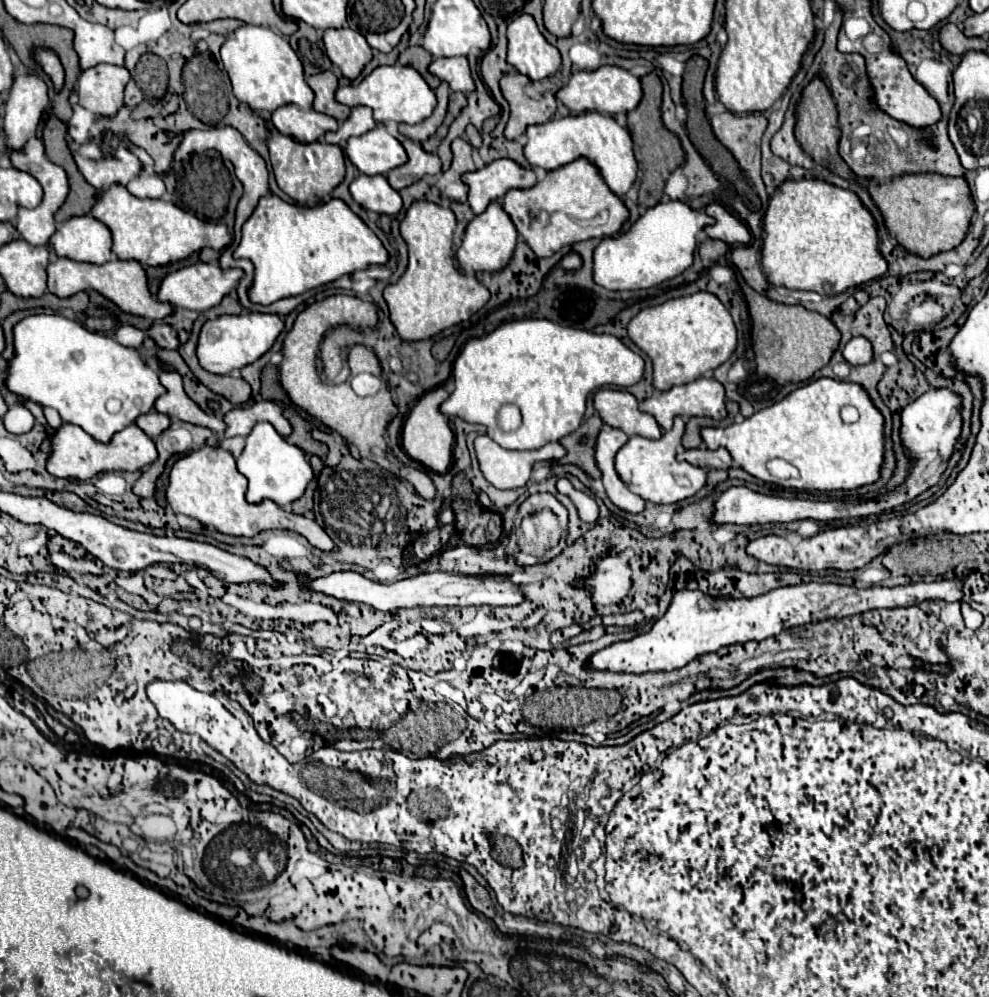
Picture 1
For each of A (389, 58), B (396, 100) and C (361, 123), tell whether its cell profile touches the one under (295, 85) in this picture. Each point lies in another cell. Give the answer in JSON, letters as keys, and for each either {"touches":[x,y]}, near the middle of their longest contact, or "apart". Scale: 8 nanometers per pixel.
{"A":"apart","B":"apart","C":"apart"}

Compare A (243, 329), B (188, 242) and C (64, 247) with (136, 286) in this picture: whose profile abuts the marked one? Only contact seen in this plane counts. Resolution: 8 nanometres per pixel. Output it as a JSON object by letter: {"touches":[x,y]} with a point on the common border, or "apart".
{"A":"apart","B":{"touches":[130,259]},"C":{"touches":[85,261]}}

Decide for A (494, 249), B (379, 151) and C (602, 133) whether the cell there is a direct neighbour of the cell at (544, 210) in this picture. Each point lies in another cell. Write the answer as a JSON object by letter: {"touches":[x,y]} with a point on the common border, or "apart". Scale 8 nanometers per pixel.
{"A":{"touches":[510,217]},"B":"apart","C":{"touches":[596,167]}}

